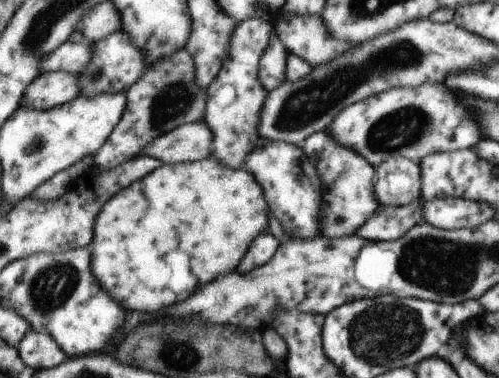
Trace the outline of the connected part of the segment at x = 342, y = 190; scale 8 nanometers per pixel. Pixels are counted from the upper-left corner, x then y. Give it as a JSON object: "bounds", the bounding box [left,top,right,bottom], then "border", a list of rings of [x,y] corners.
{"bounds":[302,131,381,238],"border":[[[325,131],[311,134],[302,147],[307,159],[317,168],[317,176],[323,184],[323,204],[319,228],[328,238],[342,238],[355,235],[365,224],[367,218],[381,205],[376,198],[374,180],[376,170],[361,154],[357,154],[351,146],[333,140],[333,136]]]}

